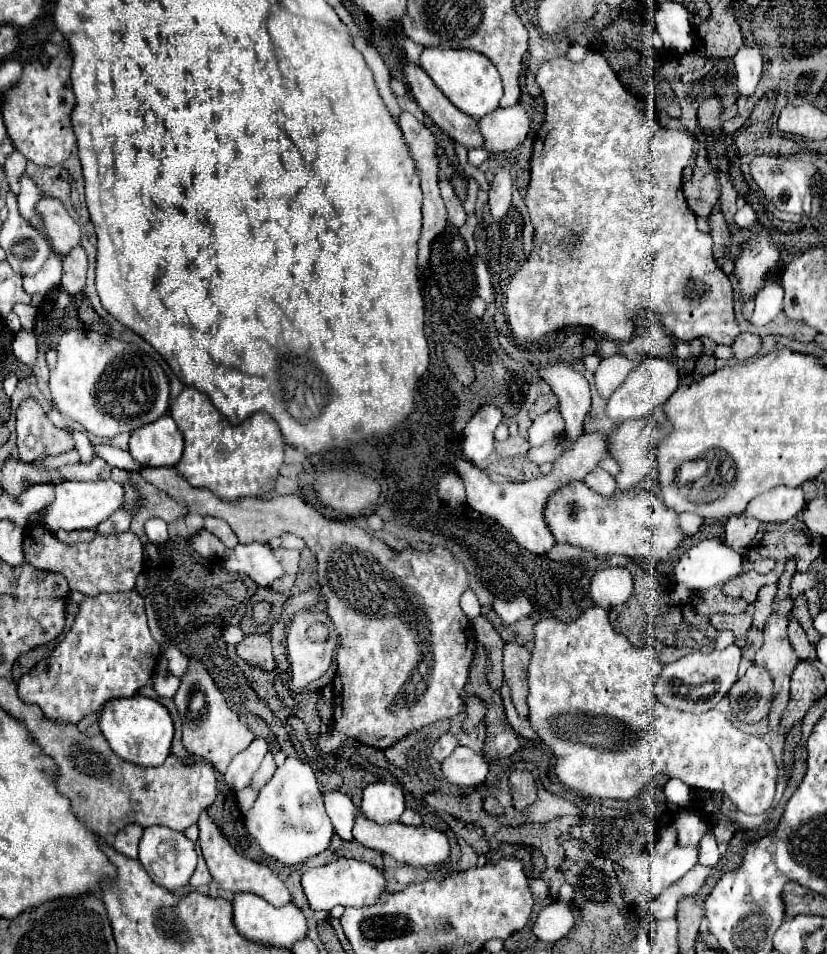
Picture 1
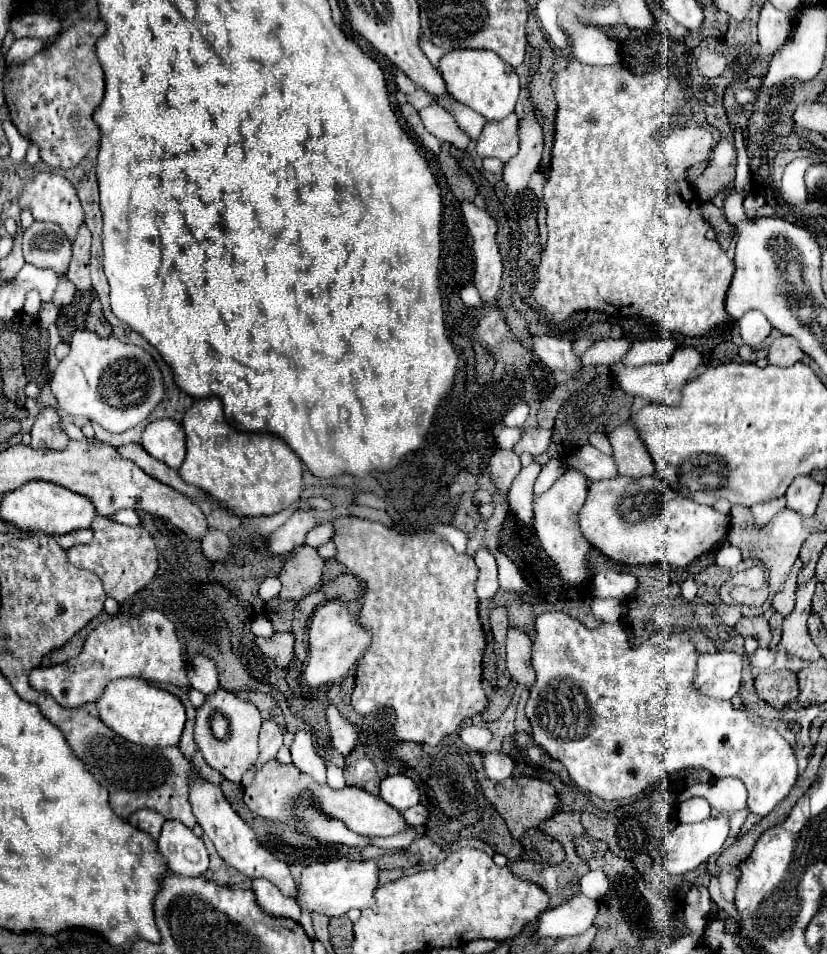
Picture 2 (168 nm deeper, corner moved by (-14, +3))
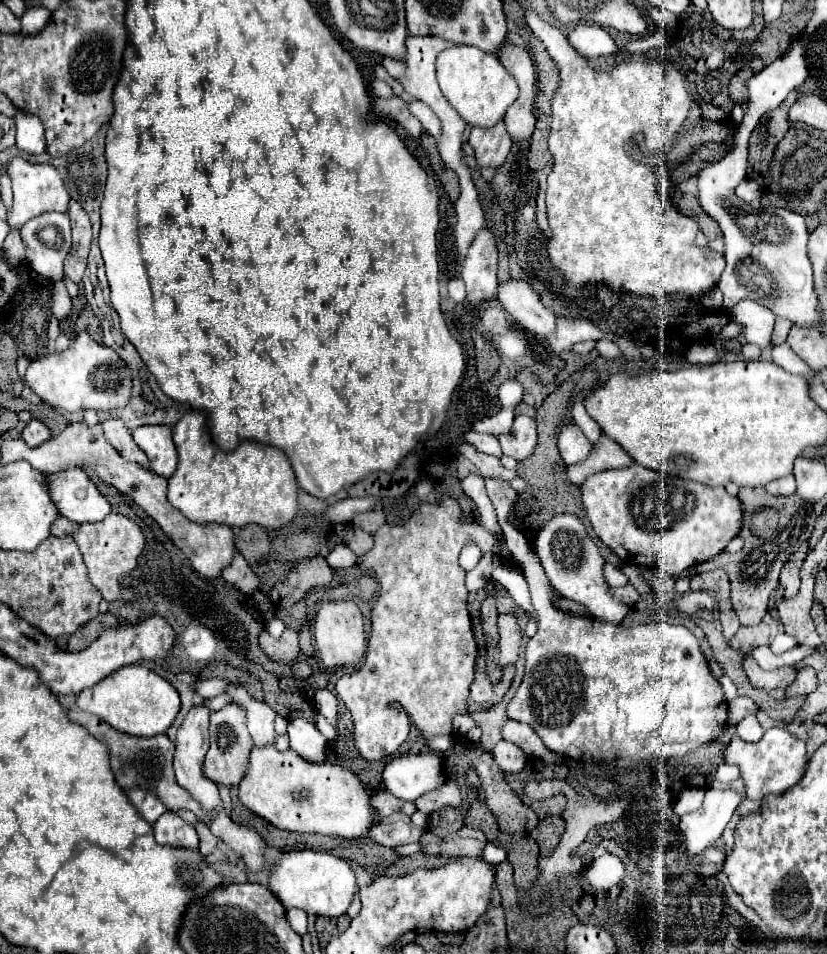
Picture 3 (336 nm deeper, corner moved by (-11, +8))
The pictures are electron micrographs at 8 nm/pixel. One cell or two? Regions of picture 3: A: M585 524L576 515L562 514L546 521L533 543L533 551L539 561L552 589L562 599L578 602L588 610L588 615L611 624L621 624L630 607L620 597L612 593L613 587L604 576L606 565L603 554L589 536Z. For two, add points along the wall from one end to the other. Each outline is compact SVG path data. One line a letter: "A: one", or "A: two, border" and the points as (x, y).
A: one

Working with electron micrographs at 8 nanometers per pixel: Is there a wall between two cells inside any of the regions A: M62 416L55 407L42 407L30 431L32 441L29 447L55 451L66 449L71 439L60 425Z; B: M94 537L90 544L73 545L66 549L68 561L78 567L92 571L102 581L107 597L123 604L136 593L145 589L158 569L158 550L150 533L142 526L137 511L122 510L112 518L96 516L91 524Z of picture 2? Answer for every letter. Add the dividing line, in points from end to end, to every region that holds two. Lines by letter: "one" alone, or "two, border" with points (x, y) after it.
A: one
B: two, border (111, 518), (130, 526), (141, 526)

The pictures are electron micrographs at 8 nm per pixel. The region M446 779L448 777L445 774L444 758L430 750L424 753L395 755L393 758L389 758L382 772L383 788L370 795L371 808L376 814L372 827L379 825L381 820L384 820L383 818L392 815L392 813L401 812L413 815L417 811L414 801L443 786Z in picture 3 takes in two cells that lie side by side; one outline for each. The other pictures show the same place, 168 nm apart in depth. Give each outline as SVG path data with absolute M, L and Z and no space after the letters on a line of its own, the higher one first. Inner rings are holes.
M430 750L395 755L387 760L382 772L383 788L399 799L411 802L443 786L446 779L444 758Z
M384 788L370 795L370 803L374 814L376 814L372 827L379 825L381 820L384 820L383 818L392 815L392 813L401 812L413 815L417 811L414 802L401 800Z

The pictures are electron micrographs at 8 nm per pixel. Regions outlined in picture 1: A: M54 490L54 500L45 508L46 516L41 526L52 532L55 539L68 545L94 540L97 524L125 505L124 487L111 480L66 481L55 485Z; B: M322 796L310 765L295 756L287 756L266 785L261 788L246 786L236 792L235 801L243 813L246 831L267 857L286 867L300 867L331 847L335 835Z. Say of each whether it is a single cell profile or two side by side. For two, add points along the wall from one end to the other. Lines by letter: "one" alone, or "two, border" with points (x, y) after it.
A: two, border (96, 530), (57, 529), (53, 533)
B: two, border (259, 788), (252, 805), (243, 813)

